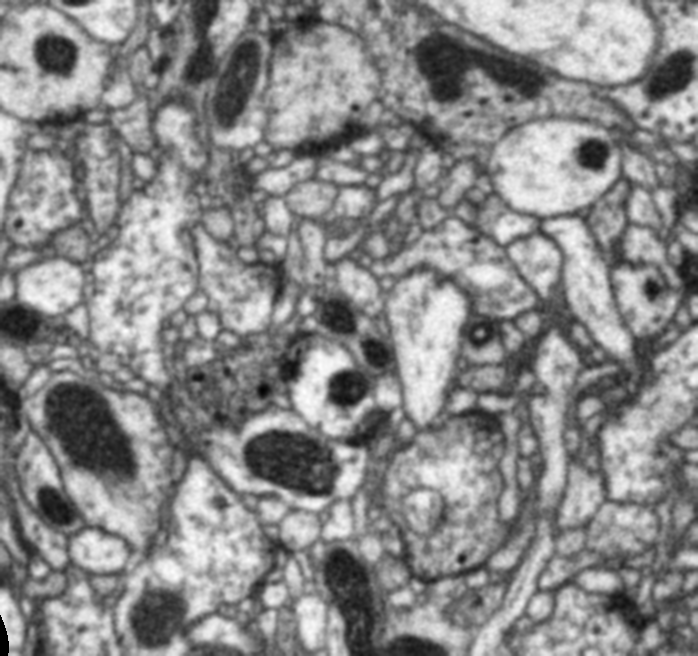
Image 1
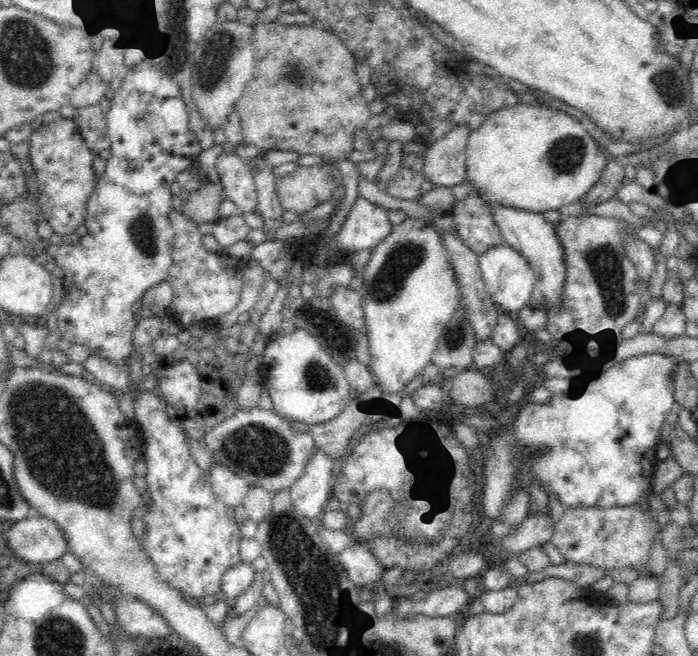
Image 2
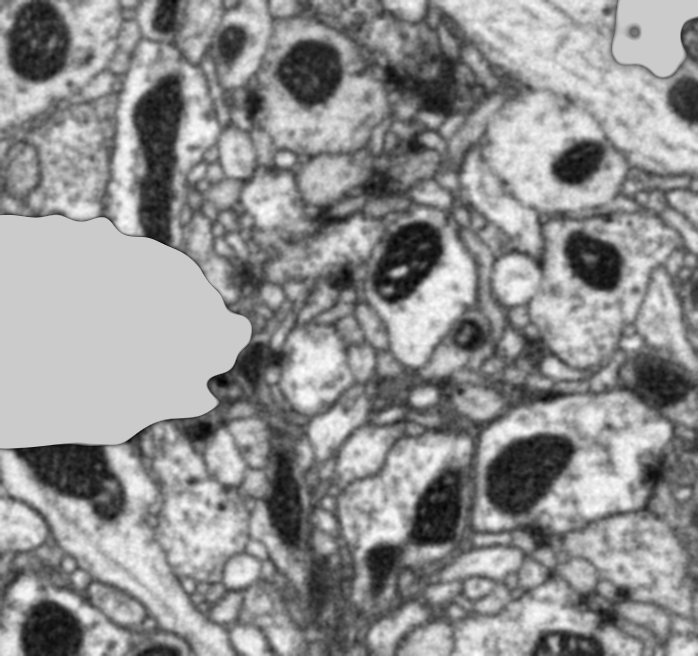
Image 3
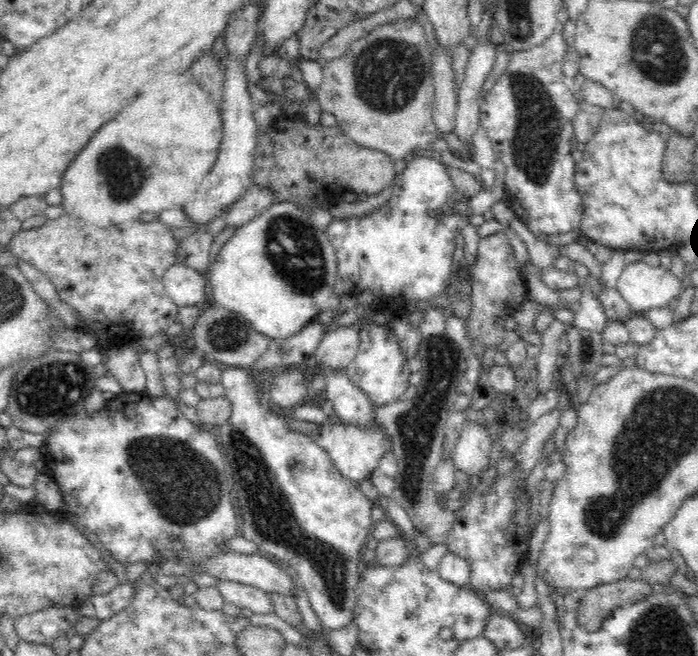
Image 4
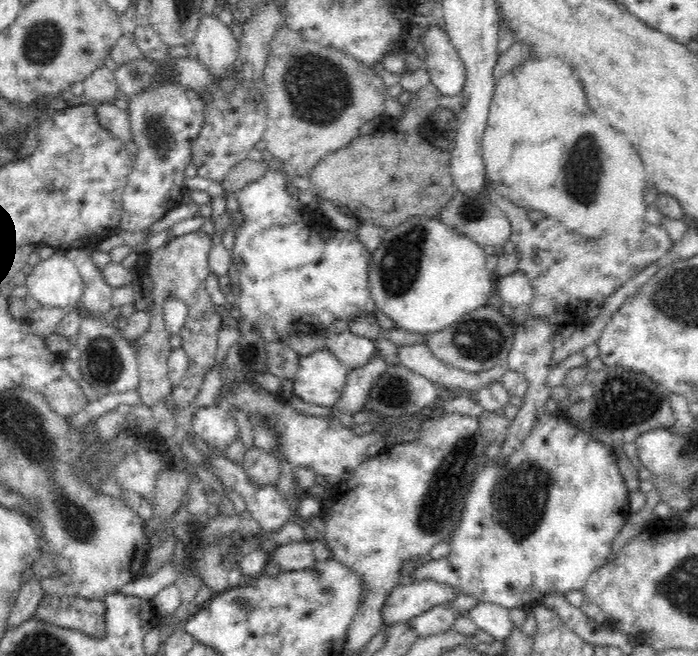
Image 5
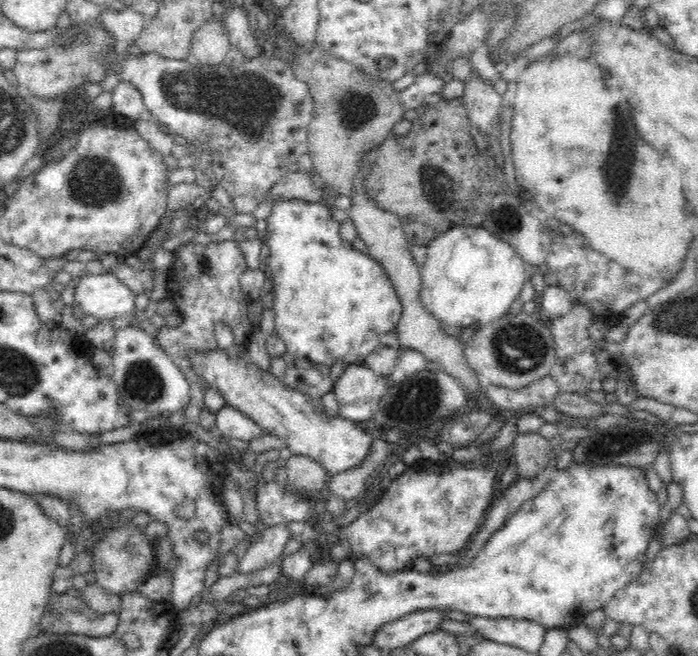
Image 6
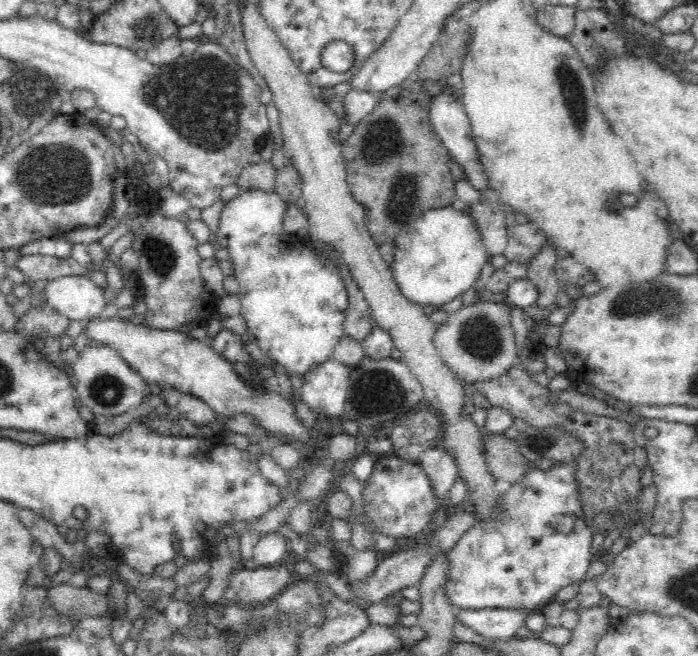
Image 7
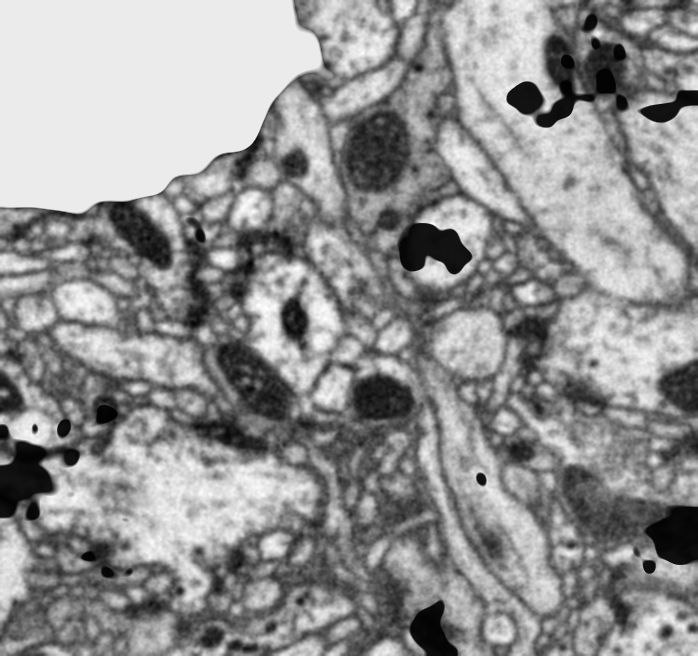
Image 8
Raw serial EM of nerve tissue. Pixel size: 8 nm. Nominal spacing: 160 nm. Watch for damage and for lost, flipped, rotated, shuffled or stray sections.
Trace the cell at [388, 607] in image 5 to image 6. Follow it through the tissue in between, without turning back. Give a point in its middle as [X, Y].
[402, 632]

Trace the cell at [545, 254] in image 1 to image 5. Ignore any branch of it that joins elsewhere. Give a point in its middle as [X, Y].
[516, 290]

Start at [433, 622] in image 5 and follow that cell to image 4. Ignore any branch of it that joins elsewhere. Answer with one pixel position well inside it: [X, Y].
[256, 601]

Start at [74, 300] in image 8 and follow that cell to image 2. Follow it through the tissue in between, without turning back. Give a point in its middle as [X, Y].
[21, 286]

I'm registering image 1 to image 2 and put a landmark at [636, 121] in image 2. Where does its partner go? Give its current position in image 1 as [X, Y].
[668, 118]

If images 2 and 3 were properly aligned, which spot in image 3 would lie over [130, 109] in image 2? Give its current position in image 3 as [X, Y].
[144, 96]

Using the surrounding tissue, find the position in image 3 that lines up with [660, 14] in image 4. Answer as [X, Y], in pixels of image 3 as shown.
[33, 9]

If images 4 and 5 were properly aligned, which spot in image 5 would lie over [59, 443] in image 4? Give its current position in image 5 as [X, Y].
[631, 449]

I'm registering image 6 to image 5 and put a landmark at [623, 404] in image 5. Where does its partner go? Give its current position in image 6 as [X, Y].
[664, 420]

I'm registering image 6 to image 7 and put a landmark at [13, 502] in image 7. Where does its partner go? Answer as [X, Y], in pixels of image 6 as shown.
[45, 505]

